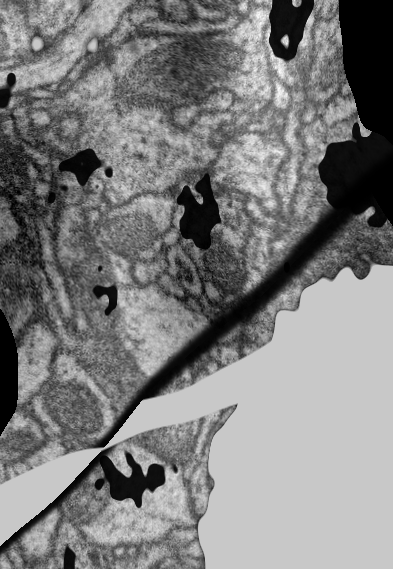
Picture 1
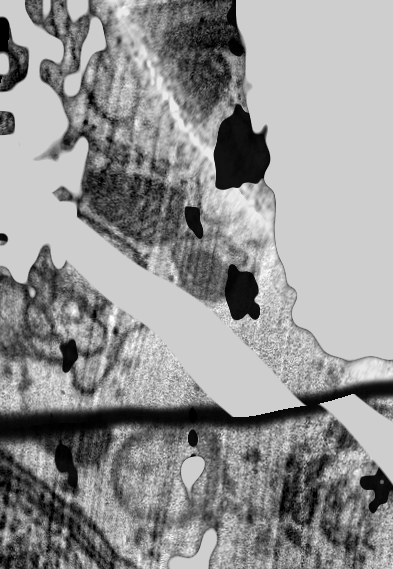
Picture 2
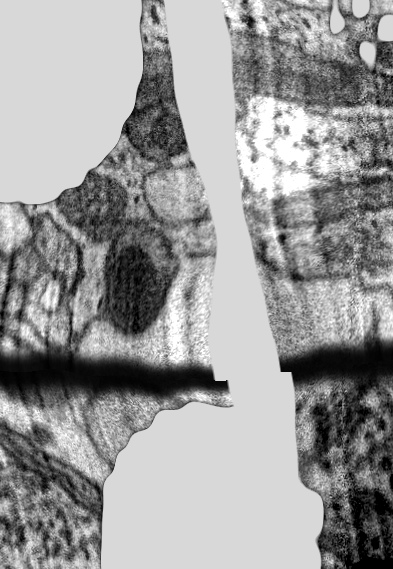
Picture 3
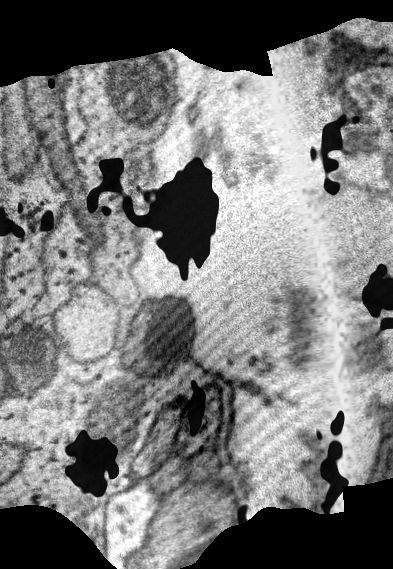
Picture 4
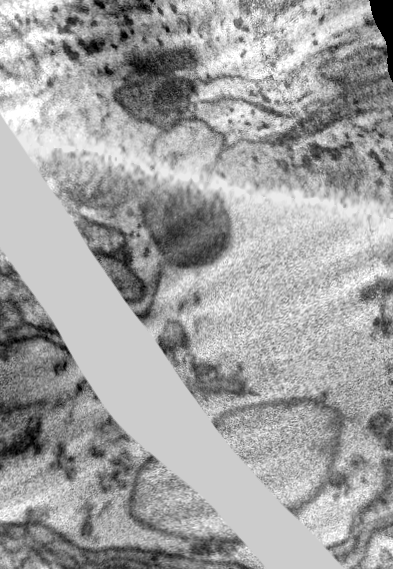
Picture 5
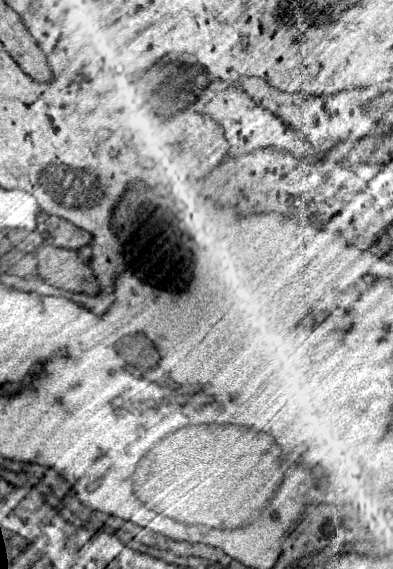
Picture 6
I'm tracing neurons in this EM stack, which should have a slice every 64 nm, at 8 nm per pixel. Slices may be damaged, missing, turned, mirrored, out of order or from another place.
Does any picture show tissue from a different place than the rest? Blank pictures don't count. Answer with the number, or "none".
1

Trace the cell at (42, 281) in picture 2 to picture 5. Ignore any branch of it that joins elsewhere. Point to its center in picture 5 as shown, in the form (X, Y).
(0, 287)

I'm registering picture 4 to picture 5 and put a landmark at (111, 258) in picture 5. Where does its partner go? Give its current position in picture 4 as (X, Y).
(180, 425)

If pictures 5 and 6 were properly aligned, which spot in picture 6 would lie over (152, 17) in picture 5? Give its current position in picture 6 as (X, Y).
(174, 3)

